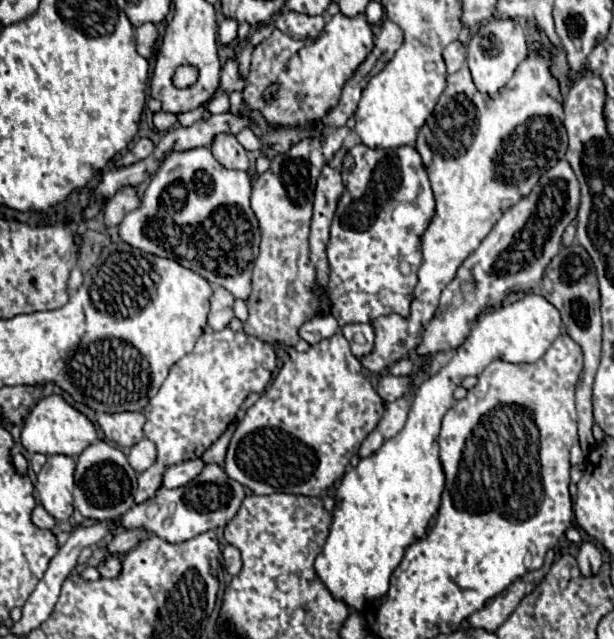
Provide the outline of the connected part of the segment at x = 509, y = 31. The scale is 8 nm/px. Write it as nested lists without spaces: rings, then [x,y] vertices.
[[[489,20],[477,30],[477,34],[471,36],[467,44],[467,64],[471,70],[473,82],[479,92],[487,92],[487,94],[493,94],[499,88],[503,88],[525,58],[527,58],[525,34],[521,24],[513,20]]]

